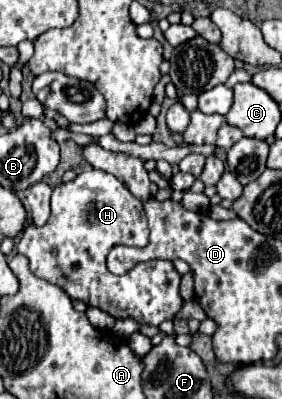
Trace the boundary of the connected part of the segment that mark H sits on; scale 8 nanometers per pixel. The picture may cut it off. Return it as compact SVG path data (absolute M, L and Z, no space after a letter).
M86 169L74 181L62 183L52 193L52 215L44 227L30 223L22 239L18 243L18 253L30 259L30 269L36 277L58 285L68 293L70 299L82 301L90 307L98 307L116 319L134 319L142 325L158 327L166 319L174 319L174 315L182 307L182 297L178 293L180 275L176 273L172 261L146 261L138 263L130 275L112 275L106 267L106 257L116 245L134 245L144 247L148 243L148 223L142 201L136 199L124 183L120 183L114 175L100 169Z

